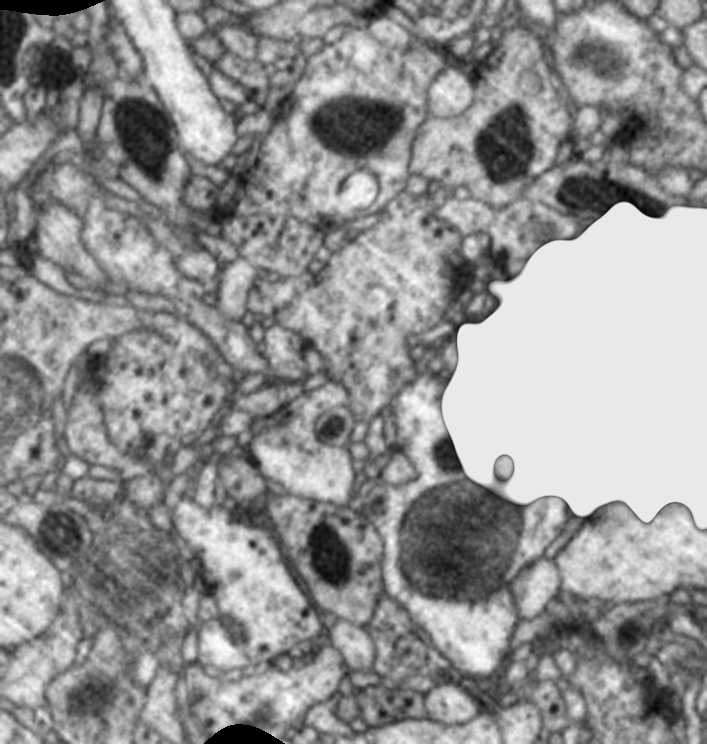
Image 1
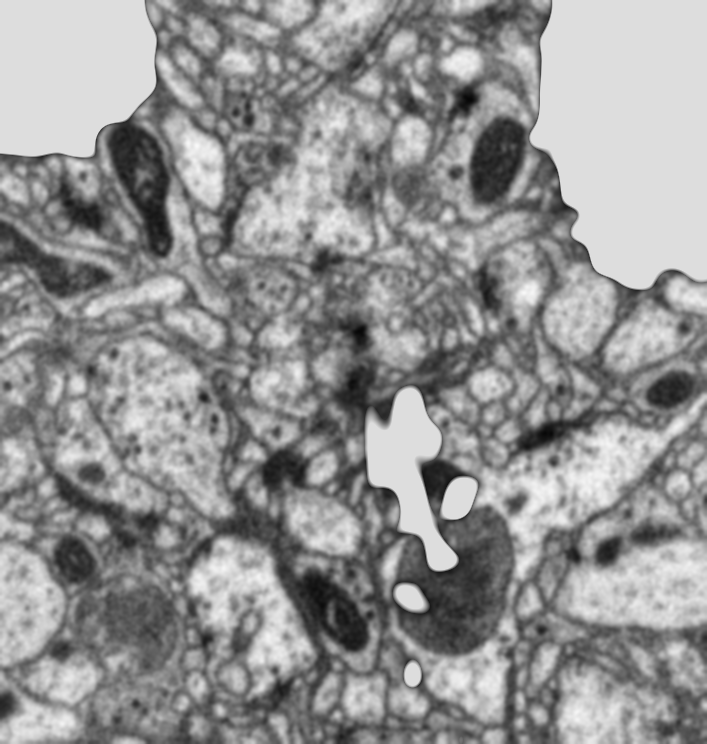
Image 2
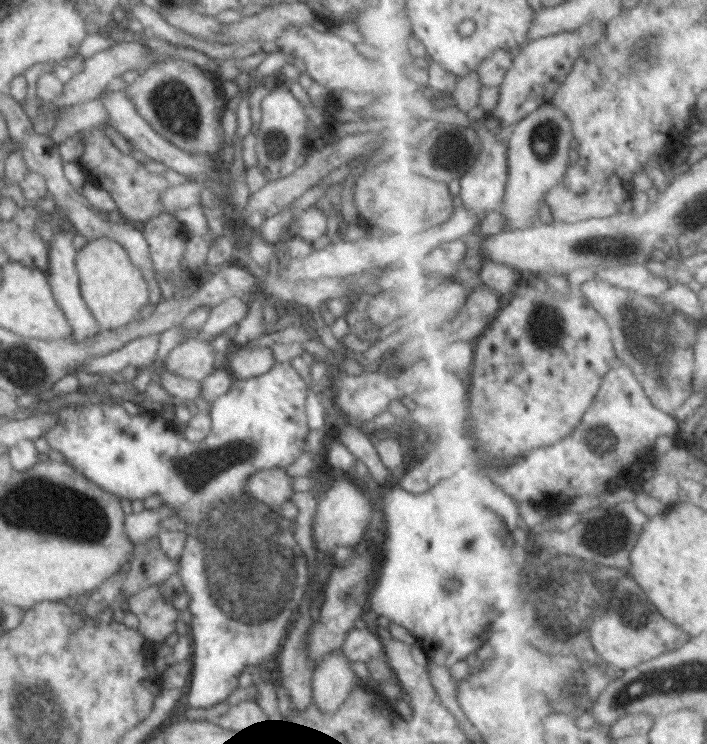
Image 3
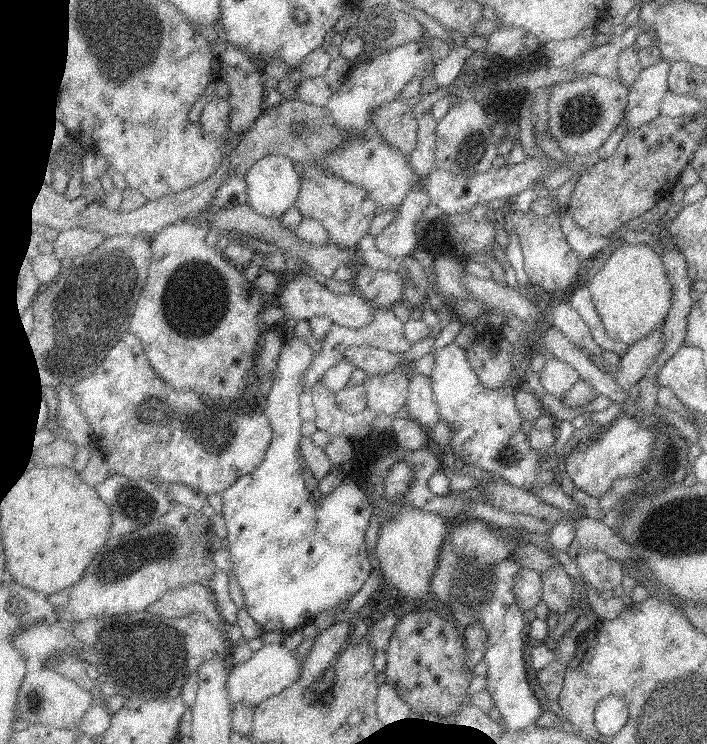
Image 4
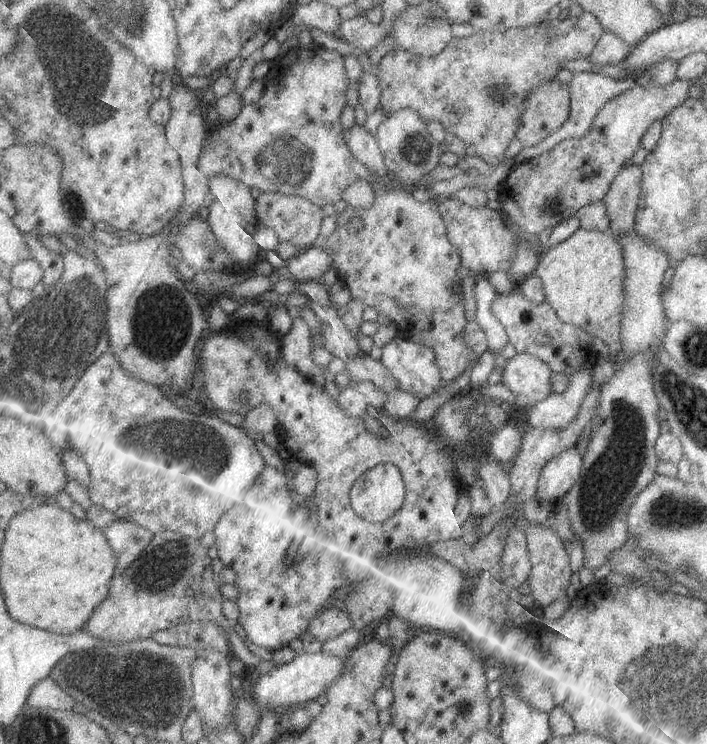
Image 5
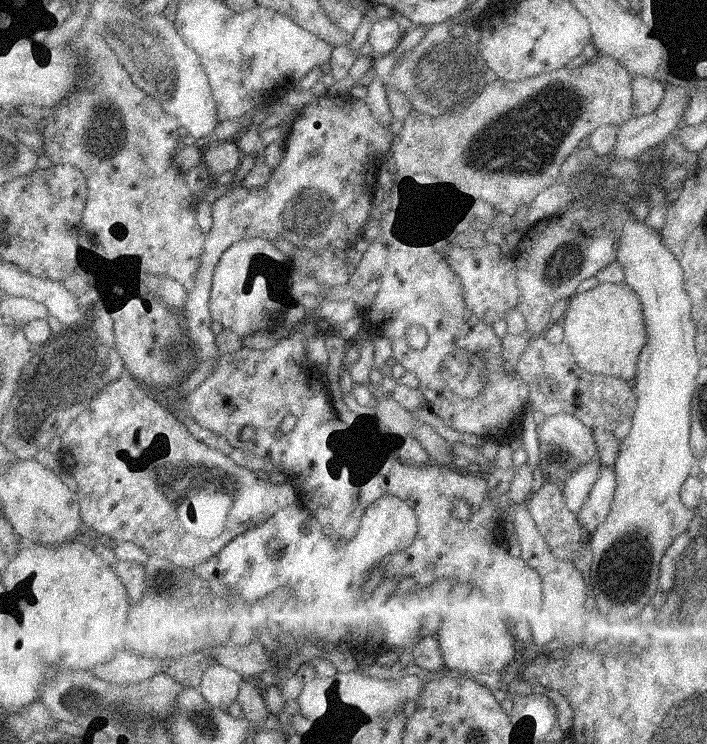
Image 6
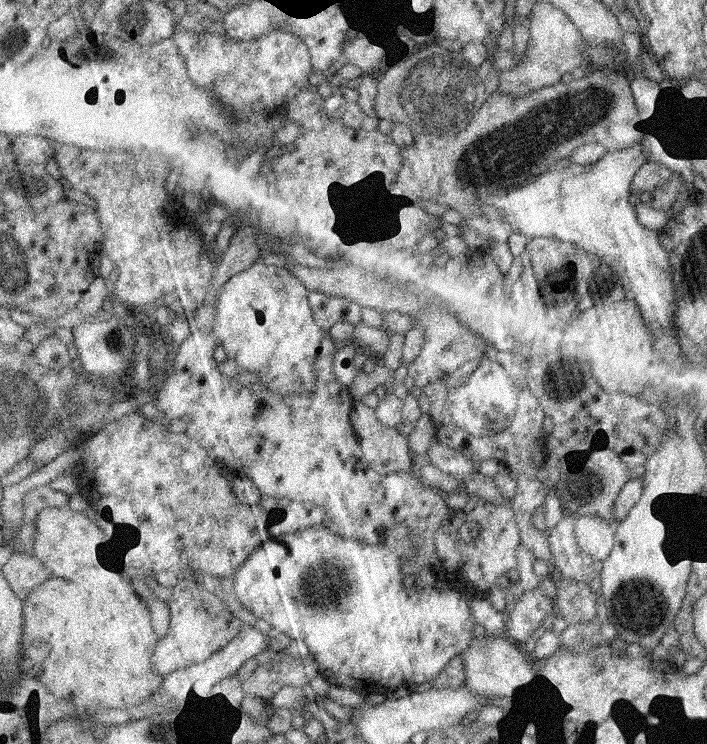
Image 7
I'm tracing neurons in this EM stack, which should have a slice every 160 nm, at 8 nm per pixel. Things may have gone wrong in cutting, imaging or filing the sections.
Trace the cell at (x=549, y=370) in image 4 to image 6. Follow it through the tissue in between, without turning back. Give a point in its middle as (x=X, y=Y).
(x=564, y=442)

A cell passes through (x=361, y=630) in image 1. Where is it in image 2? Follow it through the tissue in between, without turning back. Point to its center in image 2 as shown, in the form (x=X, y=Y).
(x=364, y=697)

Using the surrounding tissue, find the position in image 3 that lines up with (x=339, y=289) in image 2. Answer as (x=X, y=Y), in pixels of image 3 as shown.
(x=353, y=254)

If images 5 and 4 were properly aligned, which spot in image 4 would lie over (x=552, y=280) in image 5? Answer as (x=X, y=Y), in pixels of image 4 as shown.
(x=600, y=293)

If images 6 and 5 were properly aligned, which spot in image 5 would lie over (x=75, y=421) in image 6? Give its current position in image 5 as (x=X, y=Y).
(x=66, y=387)

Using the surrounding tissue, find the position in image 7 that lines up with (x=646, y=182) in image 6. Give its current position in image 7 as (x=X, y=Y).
(x=644, y=197)

